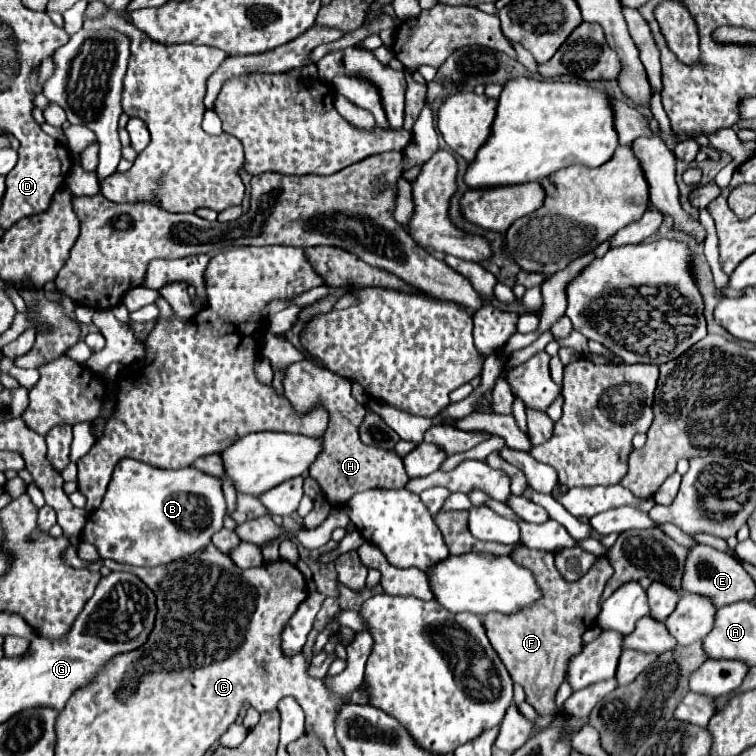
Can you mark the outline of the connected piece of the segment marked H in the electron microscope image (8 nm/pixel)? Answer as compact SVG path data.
M295 362L279 370L283 374L285 396L297 412L309 412L317 404L329 414L327 430L323 432L323 452L309 468L309 476L319 480L325 498L333 506L345 504L355 492L369 488L403 488L409 480L403 468L403 460L391 450L369 448L359 440L359 424L363 422L365 408L351 396L351 382L343 376L335 376L327 368L317 368L311 362Z

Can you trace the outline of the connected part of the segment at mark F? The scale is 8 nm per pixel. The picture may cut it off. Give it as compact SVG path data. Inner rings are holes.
M517 546L509 556L511 560L533 572L543 596L535 600L531 608L521 608L511 616L503 616L501 612L489 612L483 618L483 626L493 650L503 660L513 682L523 686L527 702L541 714L541 718L535 722L537 728L547 728L547 724L551 724L551 714L557 710L553 698L557 688L565 680L567 660L575 652L579 652L579 648L583 646L581 636L585 634L585 630L591 628L591 624L597 622L601 594L607 580L613 576L613 568L611 562L605 556L601 556L595 560L593 568L589 568L589 572L581 580L567 582L563 580L563 576L559 576L551 552L539 552L527 546Z

